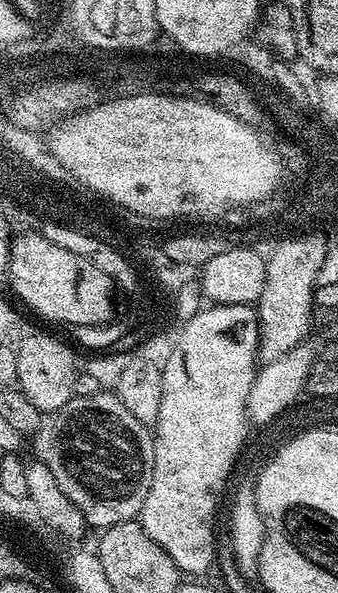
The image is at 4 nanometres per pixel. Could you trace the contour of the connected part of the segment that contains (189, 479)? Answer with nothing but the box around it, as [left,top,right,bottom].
[138,303,260,577]

